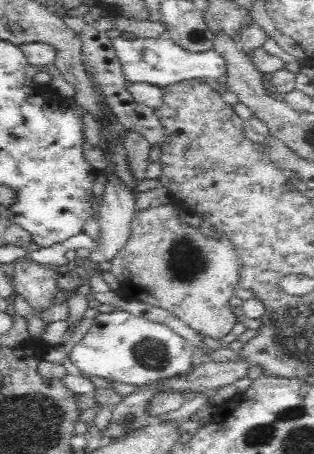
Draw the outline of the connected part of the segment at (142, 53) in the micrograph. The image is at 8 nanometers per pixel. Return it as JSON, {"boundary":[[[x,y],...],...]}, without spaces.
{"boundary":[[[166,36],[156,38],[136,37],[134,40],[115,37],[112,38],[112,44],[119,57],[123,79],[128,85],[147,84],[164,88],[193,78],[217,80],[226,75],[227,72],[225,58],[222,58],[222,55],[214,49],[198,52],[189,51]]]}

